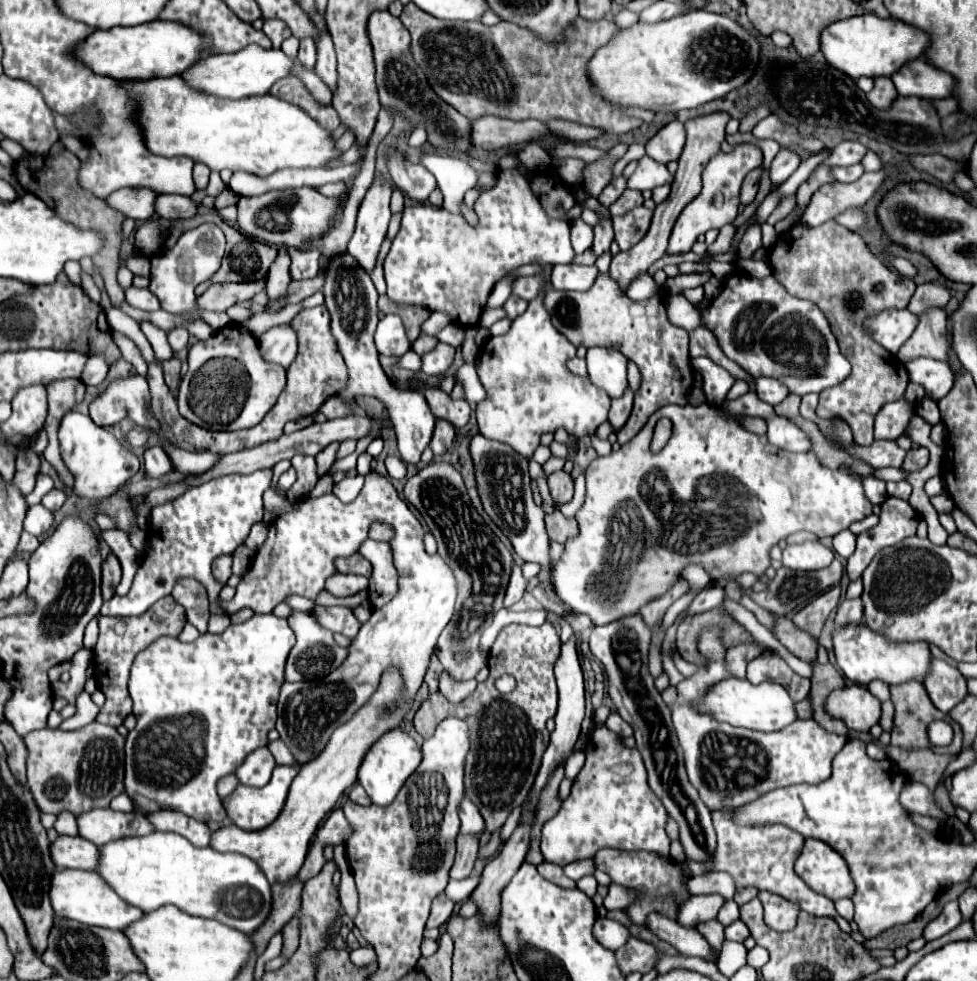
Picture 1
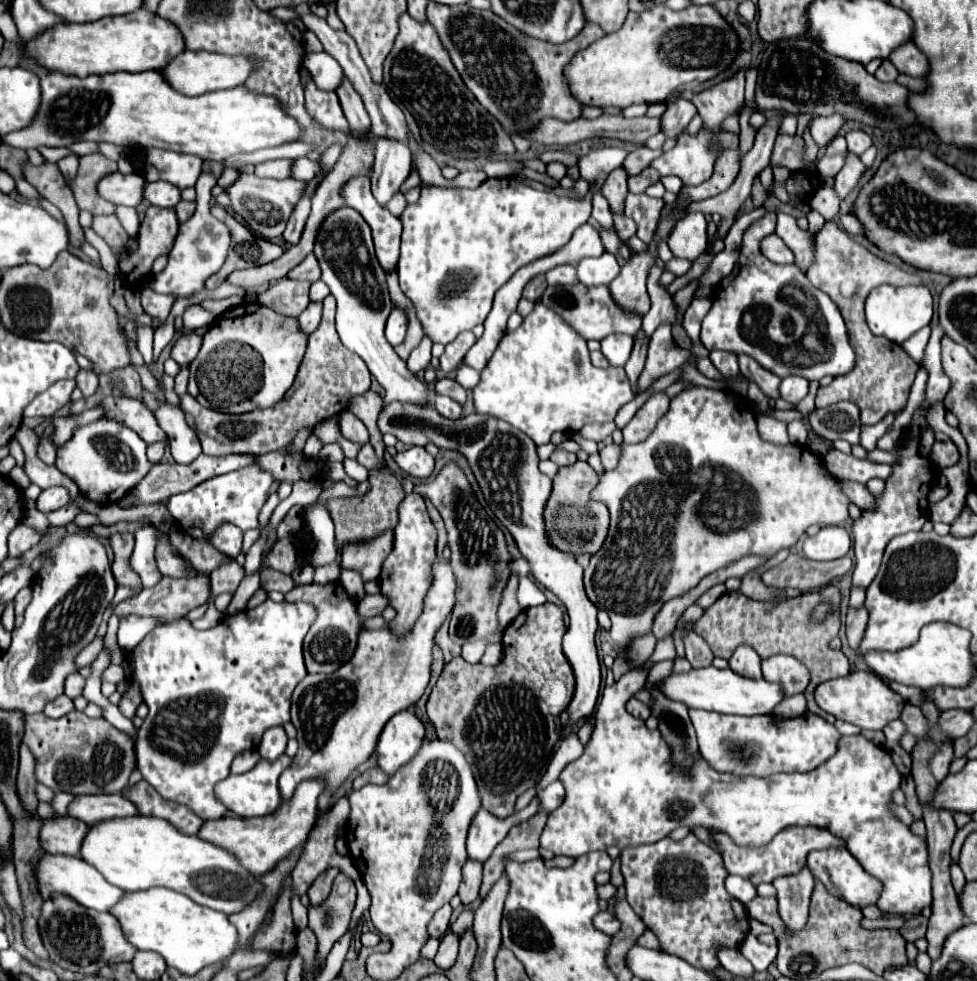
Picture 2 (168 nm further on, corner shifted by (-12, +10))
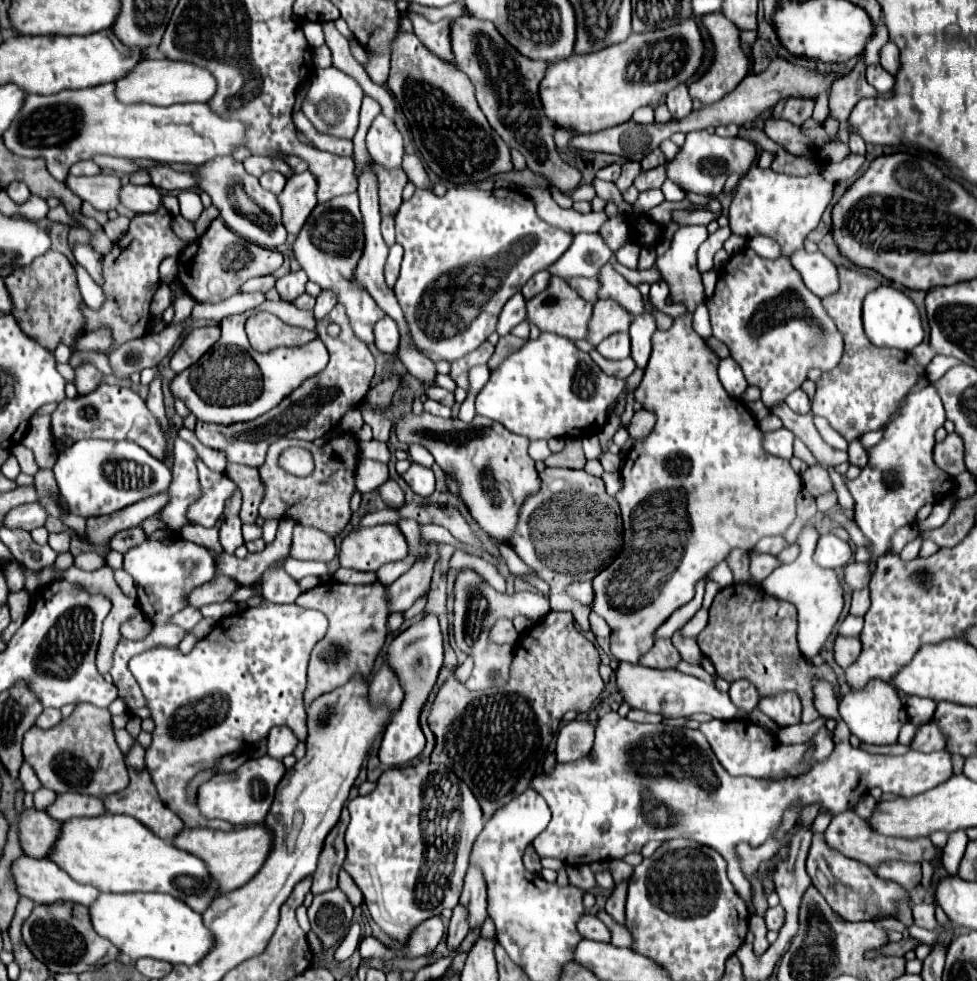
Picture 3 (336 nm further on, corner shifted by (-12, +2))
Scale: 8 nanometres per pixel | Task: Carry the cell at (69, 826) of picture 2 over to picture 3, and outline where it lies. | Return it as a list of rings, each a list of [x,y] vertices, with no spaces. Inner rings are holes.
[[[25,808],[19,816],[19,842],[23,854],[31,858],[45,858],[57,840],[61,822],[37,808]]]

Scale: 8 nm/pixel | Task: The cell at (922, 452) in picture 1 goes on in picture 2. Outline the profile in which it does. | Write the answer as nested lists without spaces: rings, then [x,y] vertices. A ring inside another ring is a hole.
[[[935,442],[931,448],[931,462],[937,468],[949,468],[959,462],[959,450],[953,442]]]

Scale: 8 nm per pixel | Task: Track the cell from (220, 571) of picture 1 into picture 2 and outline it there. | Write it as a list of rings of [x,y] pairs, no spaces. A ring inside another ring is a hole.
[[[225,524],[225,528],[219,528],[217,536],[213,536],[213,546],[229,558],[237,558],[241,554],[241,542],[243,532],[233,528],[233,524]]]

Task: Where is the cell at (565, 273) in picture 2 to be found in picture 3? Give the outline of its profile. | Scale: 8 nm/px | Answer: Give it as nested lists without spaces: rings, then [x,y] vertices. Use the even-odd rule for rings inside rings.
[[[573,278],[569,280],[571,288],[577,290],[577,294],[589,302],[597,300],[597,292],[601,288],[601,282],[597,278]]]

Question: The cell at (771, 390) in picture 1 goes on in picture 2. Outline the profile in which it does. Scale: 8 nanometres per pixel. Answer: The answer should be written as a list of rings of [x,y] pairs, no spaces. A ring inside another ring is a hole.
[[[785,376],[779,386],[779,396],[791,404],[797,404],[799,400],[803,400],[807,396],[807,388],[809,388],[809,382],[805,378]]]

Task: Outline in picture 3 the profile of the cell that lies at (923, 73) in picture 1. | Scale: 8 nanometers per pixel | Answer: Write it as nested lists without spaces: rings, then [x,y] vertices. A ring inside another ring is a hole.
[[[887,42],[881,50],[879,50],[879,64],[889,72],[897,72],[897,64],[899,64],[899,52],[897,46],[893,42]]]

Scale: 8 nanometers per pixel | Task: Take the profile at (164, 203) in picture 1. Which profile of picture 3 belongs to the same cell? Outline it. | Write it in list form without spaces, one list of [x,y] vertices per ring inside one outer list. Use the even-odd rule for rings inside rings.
[[[127,184],[119,190],[119,202],[137,214],[155,212],[161,206],[161,192],[151,184],[147,184],[147,186]]]

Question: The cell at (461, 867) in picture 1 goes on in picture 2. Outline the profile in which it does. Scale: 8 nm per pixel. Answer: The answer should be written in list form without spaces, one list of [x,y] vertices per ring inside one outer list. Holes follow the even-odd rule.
[[[467,860],[463,866],[463,880],[459,886],[459,896],[463,906],[469,906],[473,900],[479,896],[479,886],[481,886],[481,872],[483,872],[483,862],[479,860]]]

